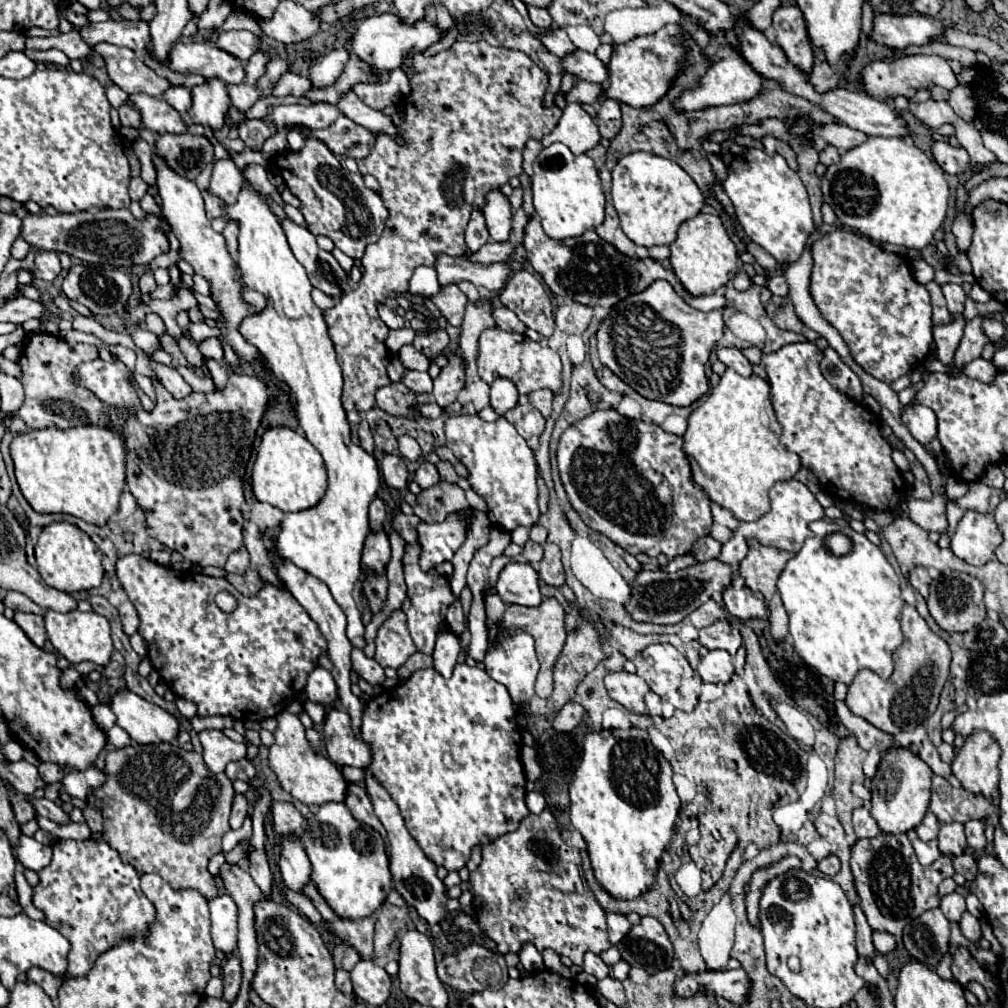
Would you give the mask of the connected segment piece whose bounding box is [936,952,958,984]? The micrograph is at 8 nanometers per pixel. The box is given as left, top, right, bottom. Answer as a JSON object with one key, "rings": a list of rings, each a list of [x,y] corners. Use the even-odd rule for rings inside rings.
{"rings":[[[948,952],[937,966],[936,972],[942,979],[950,980],[958,984],[958,982],[952,976],[951,963],[952,963],[952,955]]]}

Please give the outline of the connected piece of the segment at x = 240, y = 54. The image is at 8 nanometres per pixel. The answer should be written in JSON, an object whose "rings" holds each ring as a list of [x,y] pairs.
{"rings":[[[221,31],[215,45],[221,51],[231,53],[241,61],[247,61],[259,49],[259,37],[249,31]]]}

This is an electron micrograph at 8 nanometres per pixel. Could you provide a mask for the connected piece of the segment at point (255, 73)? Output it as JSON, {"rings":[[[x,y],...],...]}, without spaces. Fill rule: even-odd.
{"rings":[[[257,51],[257,53],[249,59],[249,63],[247,63],[247,67],[245,67],[245,81],[247,81],[249,85],[255,85],[257,79],[265,73],[267,61],[269,61],[269,55],[267,55],[267,53],[261,53],[261,51]]]}

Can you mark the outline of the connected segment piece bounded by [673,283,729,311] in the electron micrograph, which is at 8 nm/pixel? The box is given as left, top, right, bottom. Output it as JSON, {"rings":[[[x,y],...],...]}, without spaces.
{"rings":[[[673,283],[675,285],[675,291],[689,303],[689,305],[693,305],[693,307],[697,307],[697,309],[701,309],[701,311],[713,311],[713,309],[723,309],[723,307],[727,307],[729,305],[729,301],[723,297],[723,295],[705,295],[705,297],[691,297],[685,289],[683,289],[683,285],[679,285],[679,283]]]}

